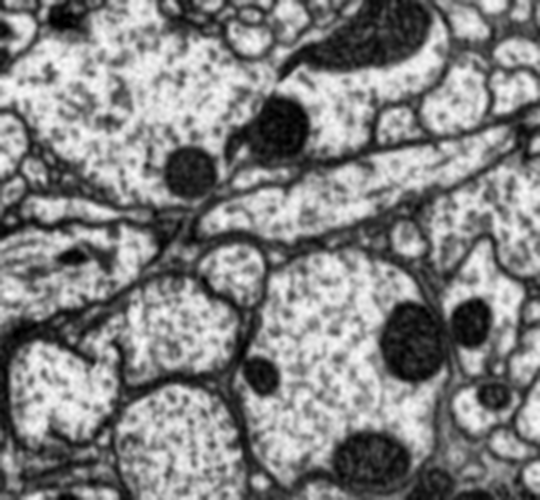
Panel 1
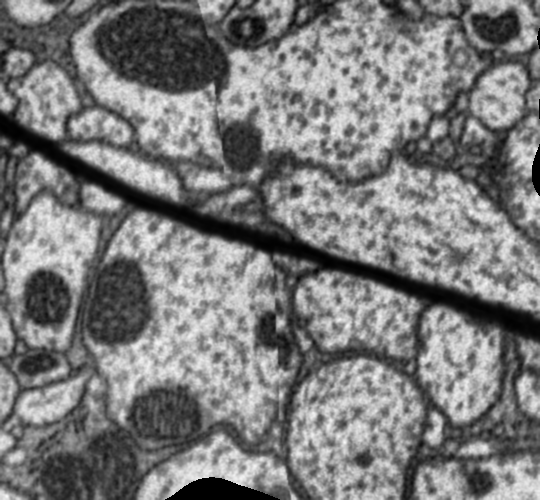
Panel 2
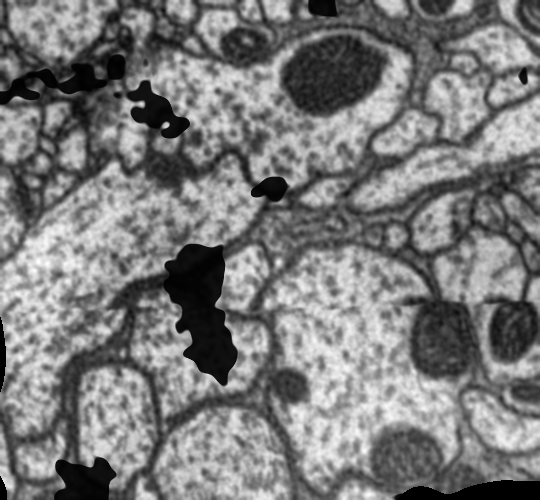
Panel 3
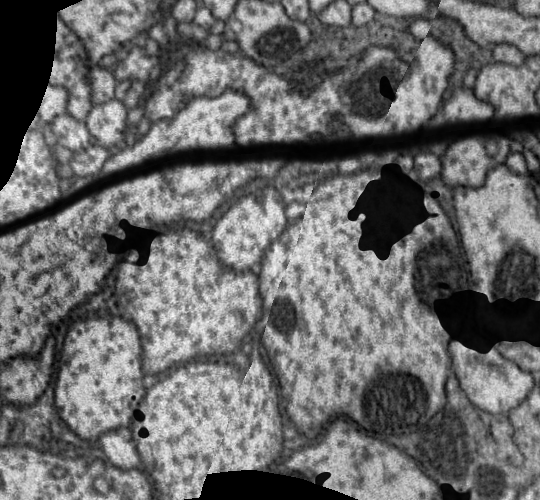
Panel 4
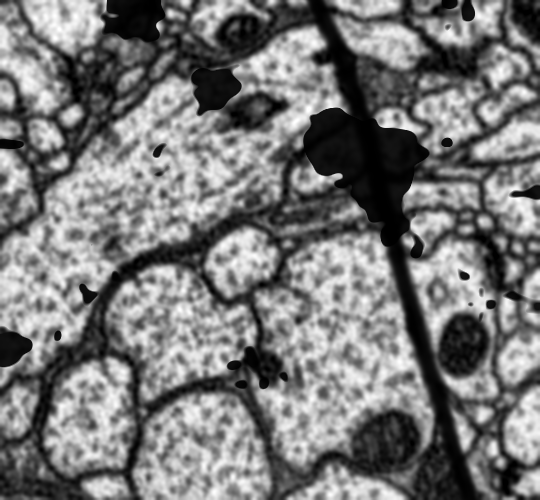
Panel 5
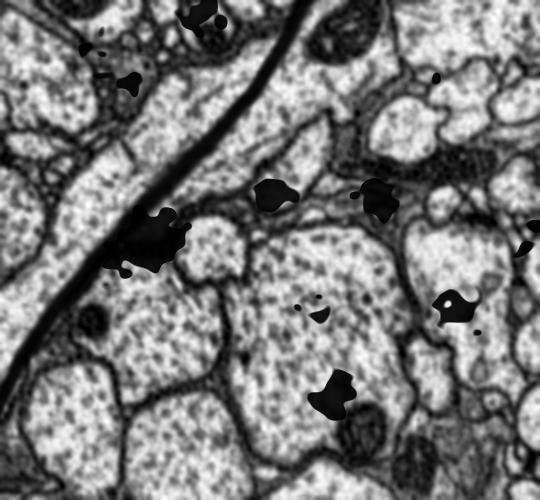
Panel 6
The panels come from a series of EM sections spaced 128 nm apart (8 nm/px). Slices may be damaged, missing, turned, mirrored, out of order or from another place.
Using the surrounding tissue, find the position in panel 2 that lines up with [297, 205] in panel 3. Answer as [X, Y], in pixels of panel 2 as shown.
[210, 189]

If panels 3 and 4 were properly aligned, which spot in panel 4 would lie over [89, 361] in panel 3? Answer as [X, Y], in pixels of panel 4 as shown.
[77, 305]

